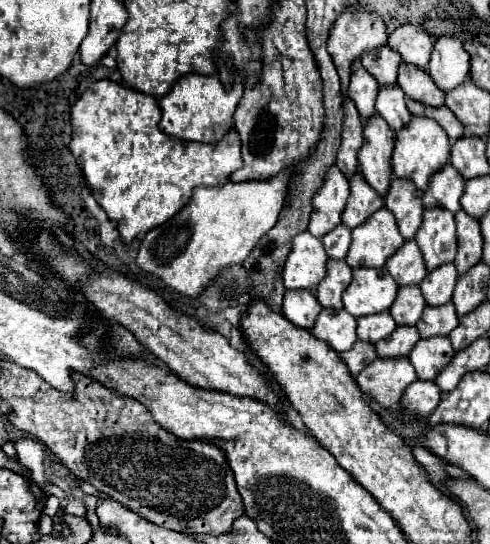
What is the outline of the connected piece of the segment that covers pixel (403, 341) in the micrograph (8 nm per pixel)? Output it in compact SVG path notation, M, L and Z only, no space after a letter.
M398 326L388 338L376 344L376 352L380 358L408 356L418 340L420 340L420 334L414 326Z

